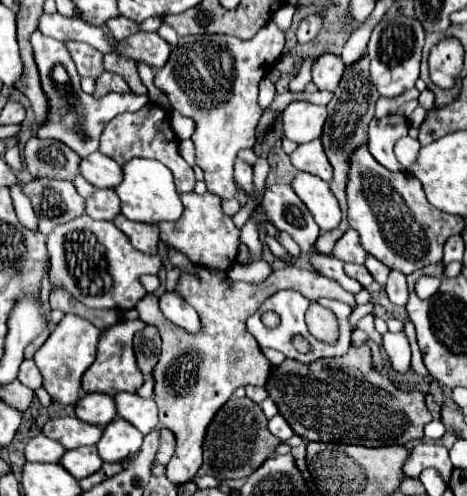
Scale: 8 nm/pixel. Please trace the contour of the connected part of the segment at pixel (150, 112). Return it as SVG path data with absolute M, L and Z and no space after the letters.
M147 103L143 109L139 109L135 113L123 113L123 115L117 115L115 119L111 119L101 135L99 151L105 153L107 157L115 159L119 165L125 165L127 161L131 161L135 157L157 159L173 171L173 177L179 181L179 193L193 191L193 187L195 187L193 169L191 169L191 165L187 165L187 161L179 153L179 139L175 137L173 129L171 129L169 113L155 103Z

